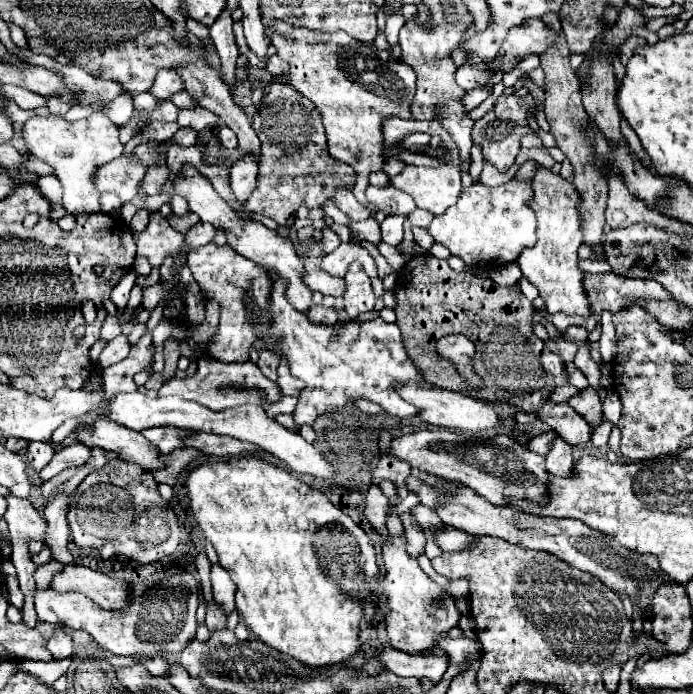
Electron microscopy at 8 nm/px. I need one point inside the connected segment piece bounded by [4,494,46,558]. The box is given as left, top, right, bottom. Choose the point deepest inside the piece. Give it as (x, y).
(25, 523)

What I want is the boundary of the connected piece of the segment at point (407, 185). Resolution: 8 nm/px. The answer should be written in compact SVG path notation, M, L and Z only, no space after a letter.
M406 166L392 180L394 188L410 194L418 208L432 214L442 214L456 204L462 184L460 170L454 166L442 168L424 168L424 166Z

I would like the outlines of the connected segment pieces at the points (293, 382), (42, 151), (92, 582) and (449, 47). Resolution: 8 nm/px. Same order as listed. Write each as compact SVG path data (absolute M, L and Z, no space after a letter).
M280 362L278 380L276 382L278 382L278 386L280 386L280 390L282 390L284 396L298 396L302 392L302 386L304 386L302 380L292 378L292 374L290 374L290 370L288 370L288 366L284 362Z
M94 114L86 120L76 120L68 122L58 116L48 116L48 118L30 118L24 126L24 142L28 150L54 166L56 176L62 184L62 206L68 214L80 216L80 214L92 214L100 212L100 202L98 202L98 190L92 182L92 174L96 172L98 166L118 158L124 150L124 146L118 140L118 126L114 126L104 114Z
M66 564L64 570L52 578L50 588L58 592L80 592L104 610L120 610L130 604L130 590L126 582L110 578L108 574L84 564Z
M468 11L468 16L472 20L458 20L448 24L443 16L431 14L435 27L429 32L421 30L415 21L408 21L399 32L399 44L401 46L401 61L414 68L418 82L416 82L416 96L412 102L412 114L416 120L434 120L436 118L436 108L446 104L448 100L458 100L464 96L464 90L454 82L454 62L452 62L452 52L460 46L464 40L466 26L473 21L472 15Z

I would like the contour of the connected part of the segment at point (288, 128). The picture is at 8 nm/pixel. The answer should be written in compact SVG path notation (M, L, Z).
M270 82L266 90L252 120L252 128L262 142L258 186L244 204L244 210L238 212L238 218L252 220L254 214L264 214L284 226L302 202L306 202L308 208L316 208L332 198L336 188L352 190L356 172L350 164L342 164L330 156L322 118L312 100L302 98L300 92L294 92L290 84L282 82Z

